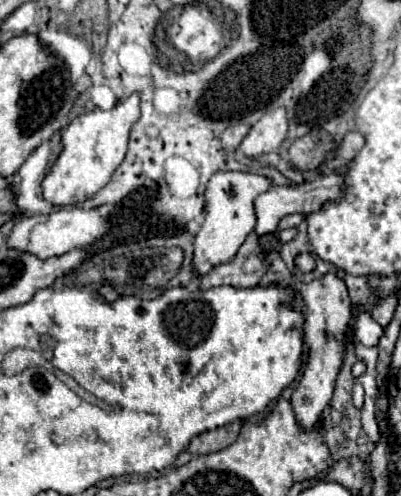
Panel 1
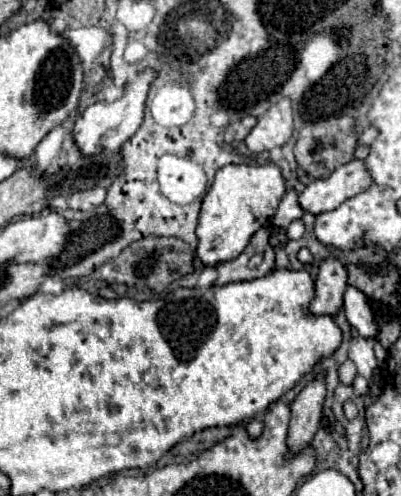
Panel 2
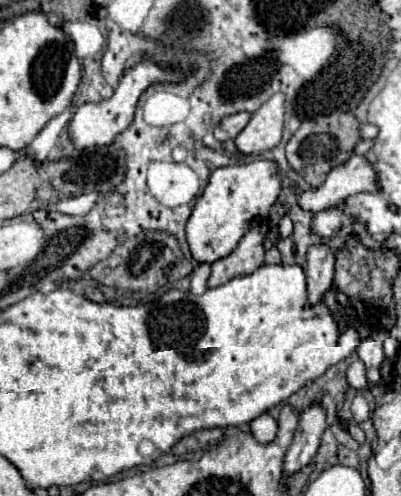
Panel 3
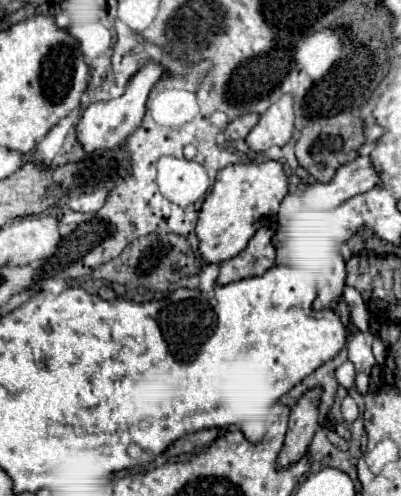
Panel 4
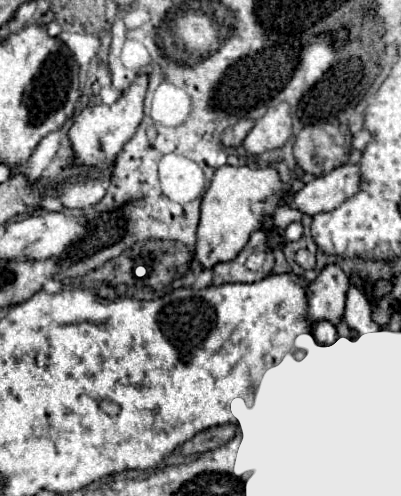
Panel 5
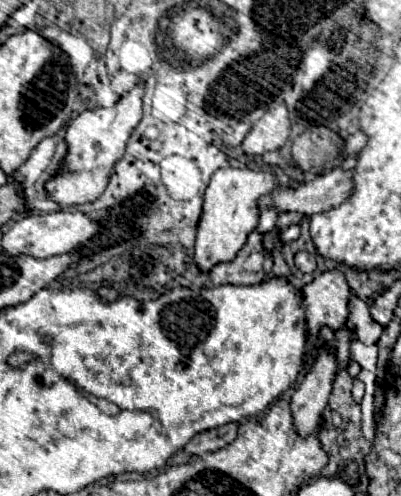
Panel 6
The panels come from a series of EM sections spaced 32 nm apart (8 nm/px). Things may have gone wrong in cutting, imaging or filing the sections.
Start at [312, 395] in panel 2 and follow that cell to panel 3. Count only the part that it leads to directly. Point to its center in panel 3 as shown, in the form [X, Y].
[313, 421]

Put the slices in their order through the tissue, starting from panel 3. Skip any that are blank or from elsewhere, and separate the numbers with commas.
3, 4, 2, 5, 6, 1

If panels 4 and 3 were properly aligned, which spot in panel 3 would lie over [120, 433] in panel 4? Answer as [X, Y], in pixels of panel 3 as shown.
[131, 431]

